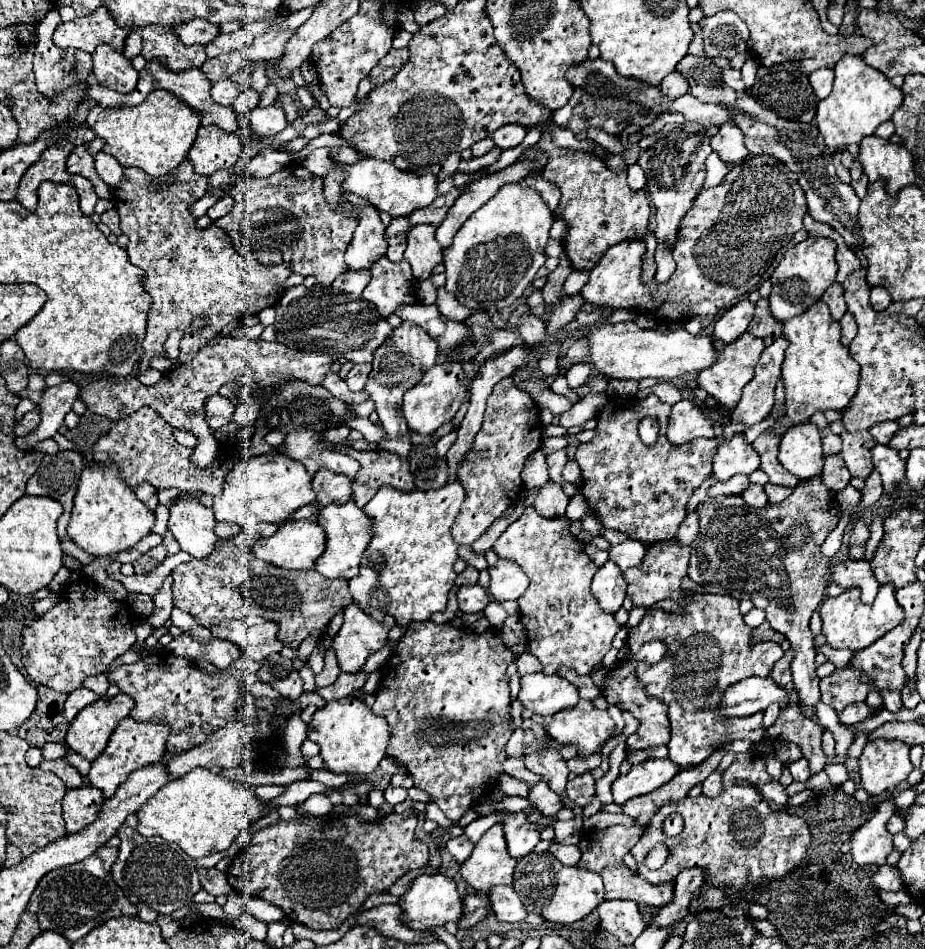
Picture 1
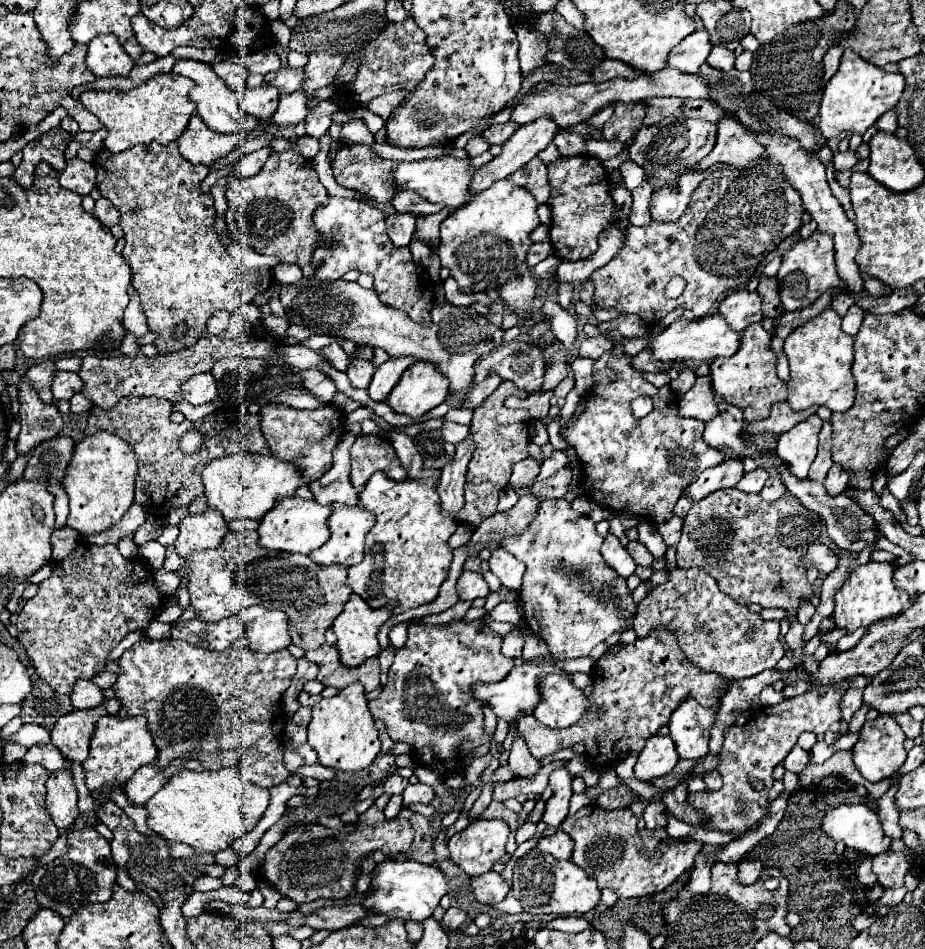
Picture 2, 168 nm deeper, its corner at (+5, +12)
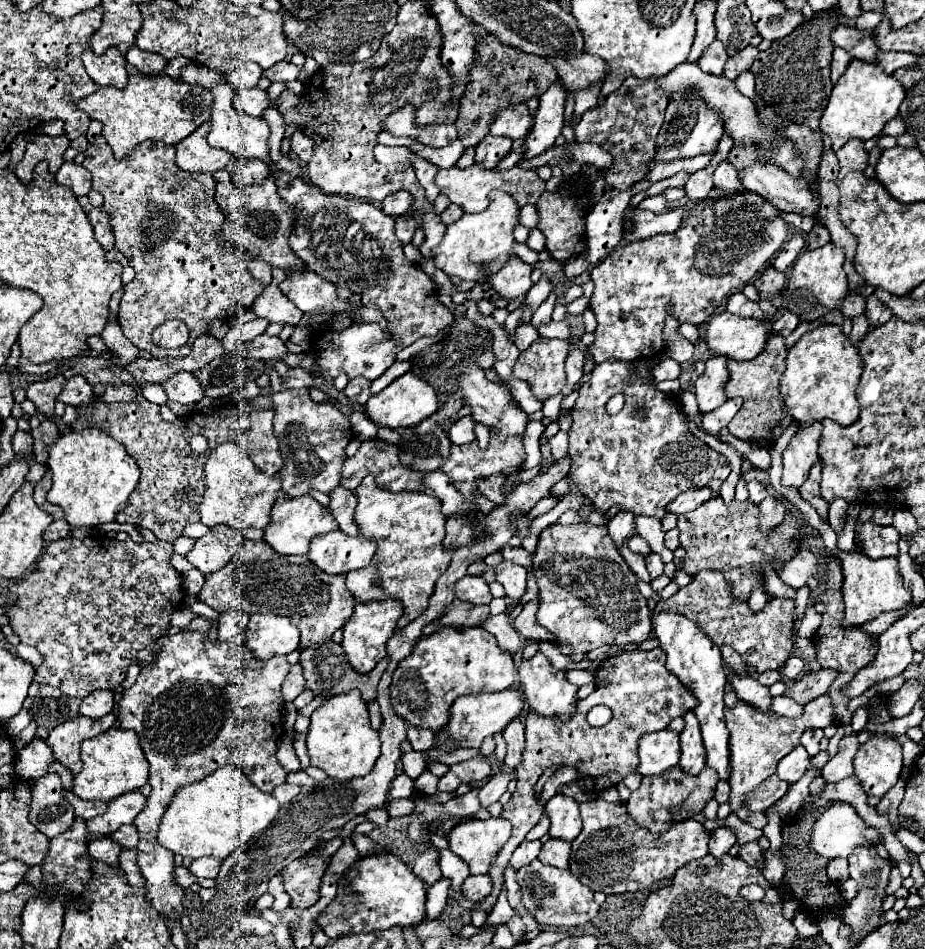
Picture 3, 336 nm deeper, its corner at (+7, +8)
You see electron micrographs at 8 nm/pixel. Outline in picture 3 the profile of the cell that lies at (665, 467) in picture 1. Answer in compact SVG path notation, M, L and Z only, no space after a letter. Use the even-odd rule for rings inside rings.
M607 359L597 363L591 369L591 379L579 387L579 399L569 413L573 419L569 429L571 475L581 493L591 499L595 509L601 513L607 513L613 505L619 505L623 511L631 511L635 515L663 519L667 505L687 489L711 487L713 493L719 495L719 487L731 471L727 459L721 453L705 445L689 431L687 415L683 413L679 397L655 391L655 387L649 383L649 365L645 359ZM617 393L625 397L625 407L617 415L609 415L605 411L605 403Z

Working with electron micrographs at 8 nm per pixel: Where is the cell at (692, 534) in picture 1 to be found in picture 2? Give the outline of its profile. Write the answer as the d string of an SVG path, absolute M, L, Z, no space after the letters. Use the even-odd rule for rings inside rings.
M671 517L671 521L665 521L663 525L657 527L661 537L663 537L663 541L667 543L667 547L673 547L679 541L681 527L683 527L683 519L681 517Z

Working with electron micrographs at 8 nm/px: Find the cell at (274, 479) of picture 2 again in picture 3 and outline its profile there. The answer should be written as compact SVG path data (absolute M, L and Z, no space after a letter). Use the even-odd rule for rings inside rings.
M221 443L211 451L205 463L205 493L199 505L201 521L207 527L225 523L237 531L247 527L265 529L269 523L269 511L279 497L287 497L287 493L281 489L279 477L257 469L235 443Z

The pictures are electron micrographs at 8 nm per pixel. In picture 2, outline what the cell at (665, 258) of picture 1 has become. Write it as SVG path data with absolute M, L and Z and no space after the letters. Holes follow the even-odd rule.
M693 171L693 173L685 173L679 177L677 189L671 189L671 185L661 185L653 191L651 197L651 219L655 221L677 221L685 209L687 203L691 199L691 193L697 189L697 185L705 179L707 171Z

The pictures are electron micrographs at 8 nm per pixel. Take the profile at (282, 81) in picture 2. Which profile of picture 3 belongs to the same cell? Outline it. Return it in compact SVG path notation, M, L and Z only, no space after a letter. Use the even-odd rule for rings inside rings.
M281 61L277 65L273 65L271 69L263 71L263 77L267 77L269 81L295 81L299 77L301 69L297 65L291 65L289 61Z

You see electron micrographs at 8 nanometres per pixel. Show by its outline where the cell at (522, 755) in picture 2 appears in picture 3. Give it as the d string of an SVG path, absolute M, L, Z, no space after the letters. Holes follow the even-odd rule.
M511 721L511 725L503 729L503 737L507 741L505 763L509 767L517 767L523 759L523 751L525 751L525 733L523 731L525 729L523 729L521 721Z

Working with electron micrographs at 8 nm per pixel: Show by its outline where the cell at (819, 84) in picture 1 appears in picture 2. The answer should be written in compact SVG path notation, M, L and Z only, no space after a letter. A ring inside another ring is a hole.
M835 45L835 47L831 47L831 49L827 51L827 55L823 57L825 81L829 81L829 79L835 75L835 71L837 71L837 67L839 67L839 63L841 63L841 55L843 55L843 47L841 47L841 45Z

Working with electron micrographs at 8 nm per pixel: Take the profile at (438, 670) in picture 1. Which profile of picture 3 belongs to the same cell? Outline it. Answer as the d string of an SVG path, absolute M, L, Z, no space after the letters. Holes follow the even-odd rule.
M441 627L433 635L421 637L413 647L411 655L405 657L393 671L391 707L409 727L431 729L433 733L441 733L447 727L449 709L457 697L479 691L501 691L509 689L513 683L515 683L513 657L501 653L491 633L487 633L483 627Z

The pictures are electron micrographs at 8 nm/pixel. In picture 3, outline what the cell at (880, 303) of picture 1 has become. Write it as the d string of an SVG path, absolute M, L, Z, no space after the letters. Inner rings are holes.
M869 295L865 315L869 317L869 321L873 325L881 325L881 323L887 323L893 317L893 311L883 301L879 301L875 295Z

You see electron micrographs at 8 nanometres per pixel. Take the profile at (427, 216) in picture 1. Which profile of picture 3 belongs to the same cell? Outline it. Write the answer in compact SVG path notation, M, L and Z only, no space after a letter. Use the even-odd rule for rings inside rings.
M399 191L399 193L393 193L389 195L385 201L383 201L383 211L389 215L389 217L399 217L399 215L405 215L409 213L413 207L413 197L405 191Z

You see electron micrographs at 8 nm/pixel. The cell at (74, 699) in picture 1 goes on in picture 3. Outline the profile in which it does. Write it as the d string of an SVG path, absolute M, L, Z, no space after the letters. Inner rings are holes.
M109 689L93 691L79 705L79 713L85 717L91 717L91 719L99 719L99 717L107 715L111 709L113 709L113 691L109 691Z

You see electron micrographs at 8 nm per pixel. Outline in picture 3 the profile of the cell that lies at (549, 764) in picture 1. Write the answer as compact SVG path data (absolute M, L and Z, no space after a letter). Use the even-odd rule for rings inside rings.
M555 795L547 801L545 813L551 819L549 837L573 841L581 831L579 803L567 795Z

